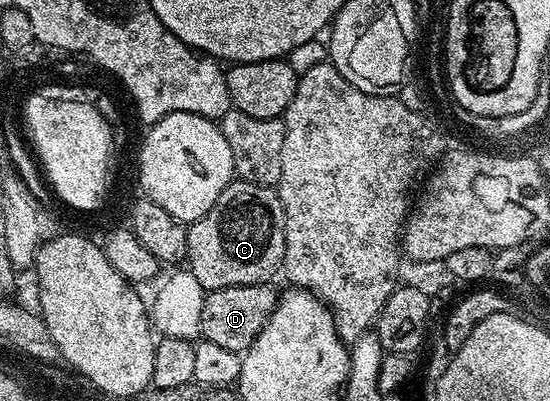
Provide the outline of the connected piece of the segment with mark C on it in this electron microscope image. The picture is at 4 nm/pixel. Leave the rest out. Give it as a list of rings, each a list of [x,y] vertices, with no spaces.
[[[241,179],[230,182],[228,187],[216,199],[212,211],[199,221],[189,222],[186,230],[186,260],[190,273],[196,275],[200,287],[207,291],[241,285],[264,285],[270,276],[281,270],[286,250],[286,216],[284,207],[278,198],[277,188],[268,185],[248,183]]]

